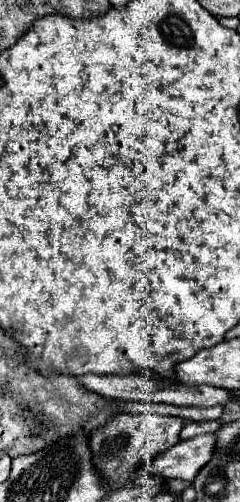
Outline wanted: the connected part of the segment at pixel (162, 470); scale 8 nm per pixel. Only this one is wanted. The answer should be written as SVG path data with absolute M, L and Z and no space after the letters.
M214 434L194 436L190 440L178 442L176 446L166 450L166 454L158 454L158 458L154 458L154 462L146 470L140 470L138 476L162 474L164 478L184 478L192 482L200 468L212 460L214 448L216 448Z

